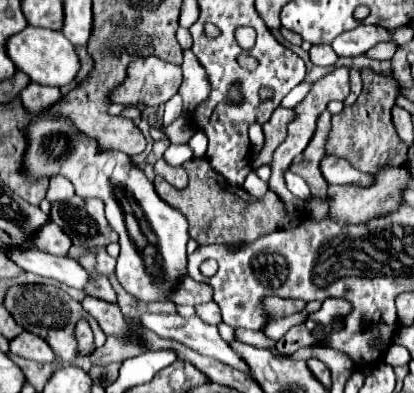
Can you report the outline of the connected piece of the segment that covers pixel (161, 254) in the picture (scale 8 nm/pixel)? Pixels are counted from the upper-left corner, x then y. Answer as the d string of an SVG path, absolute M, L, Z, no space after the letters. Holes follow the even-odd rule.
M30 82L20 98L25 110L33 116L25 128L29 146L23 154L23 176L31 182L39 182L41 178L61 174L75 186L77 196L101 198L105 202L107 220L119 234L121 254L115 266L119 284L133 298L143 302L169 298L187 276L187 218L157 196L153 182L125 152L99 150L99 142L83 136L67 116L51 112L53 104L61 98L59 88ZM135 234L155 234L155 244L139 242Z

